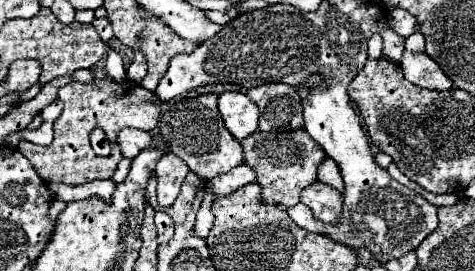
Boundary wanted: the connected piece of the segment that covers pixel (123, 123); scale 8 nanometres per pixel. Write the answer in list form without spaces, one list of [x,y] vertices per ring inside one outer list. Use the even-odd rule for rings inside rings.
[[[95,79],[92,84],[76,84],[70,82],[66,84],[60,92],[58,98],[64,102],[64,110],[54,122],[54,140],[50,146],[34,146],[26,140],[18,142],[18,150],[28,156],[40,178],[52,180],[52,182],[66,182],[66,184],[86,184],[98,178],[112,178],[116,172],[116,166],[122,158],[120,146],[116,142],[118,132],[122,128],[138,128],[150,132],[160,116],[160,98],[142,88],[131,80],[125,82],[114,82],[109,79]],[[92,128],[102,128],[112,144],[112,152],[108,158],[94,156],[90,142],[88,142],[88,132]]]

